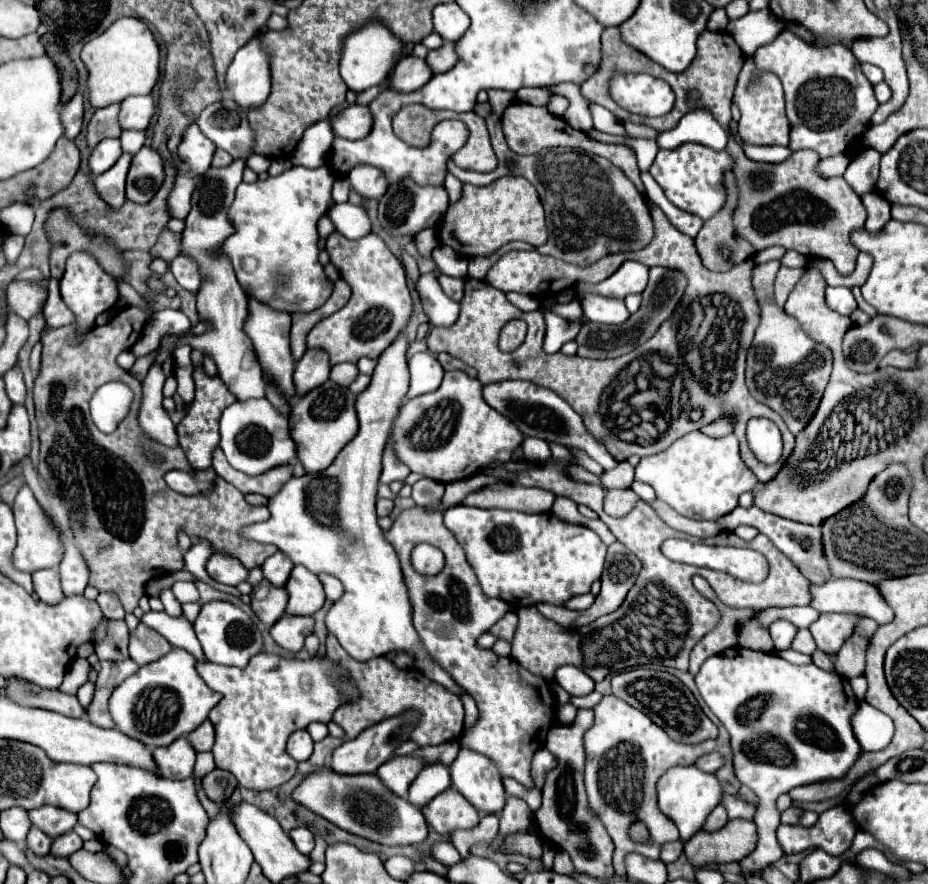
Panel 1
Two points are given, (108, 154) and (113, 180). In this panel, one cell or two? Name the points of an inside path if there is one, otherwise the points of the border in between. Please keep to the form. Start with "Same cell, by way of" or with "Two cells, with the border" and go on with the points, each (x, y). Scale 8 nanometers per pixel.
Two cells, with the border (93, 176), (102, 174), (103, 172), (109, 170), (109, 168), (112, 168), (119, 161), (119, 158), (124, 153)

